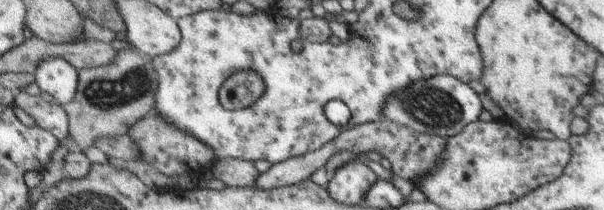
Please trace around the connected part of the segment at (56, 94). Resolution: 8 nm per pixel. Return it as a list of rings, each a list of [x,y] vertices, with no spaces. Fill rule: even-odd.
[[[62,56],[48,58],[36,73],[37,84],[62,105],[74,102],[81,87],[81,71]]]

